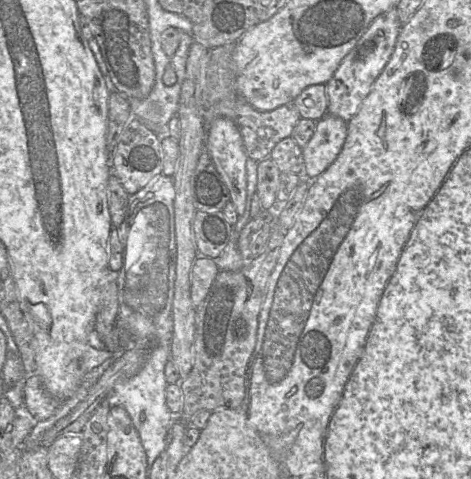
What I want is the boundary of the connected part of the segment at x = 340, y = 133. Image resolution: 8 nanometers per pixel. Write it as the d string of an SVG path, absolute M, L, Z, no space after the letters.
M331 114L317 121L312 138L303 148L307 179L316 179L336 160L347 138L349 121Z

